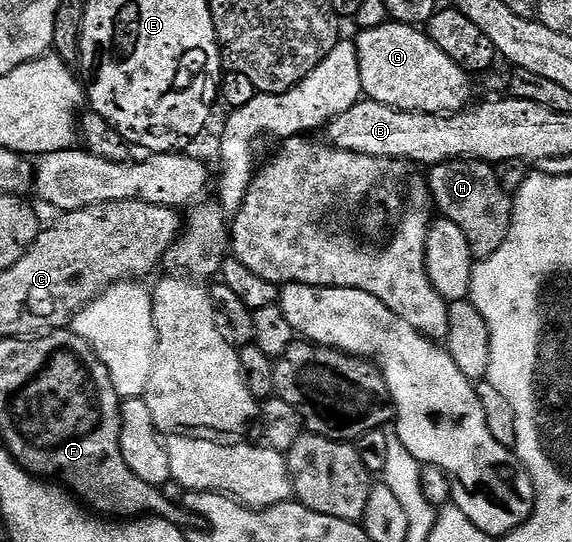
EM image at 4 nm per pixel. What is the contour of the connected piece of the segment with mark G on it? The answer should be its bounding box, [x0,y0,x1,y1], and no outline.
[355,20,473,114]

